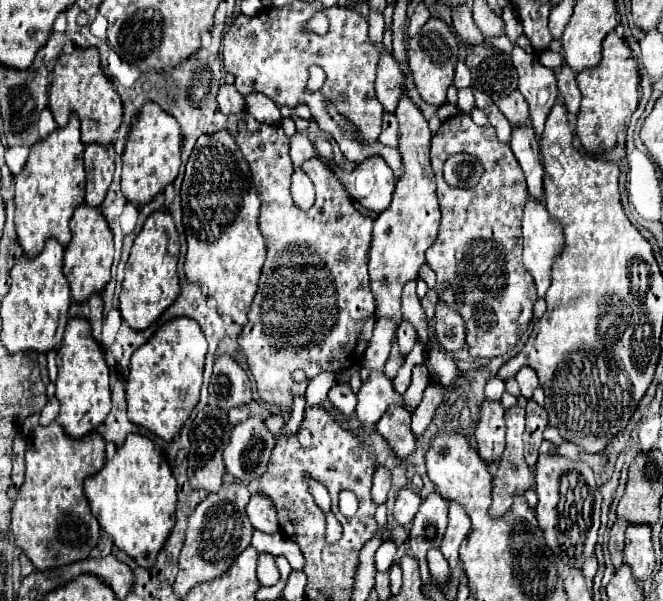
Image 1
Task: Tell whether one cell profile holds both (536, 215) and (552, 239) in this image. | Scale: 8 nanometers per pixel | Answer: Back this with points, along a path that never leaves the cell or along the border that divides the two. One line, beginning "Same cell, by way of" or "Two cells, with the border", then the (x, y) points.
Same cell, by way of (550, 239)

